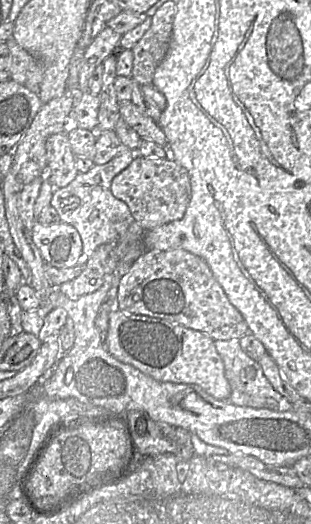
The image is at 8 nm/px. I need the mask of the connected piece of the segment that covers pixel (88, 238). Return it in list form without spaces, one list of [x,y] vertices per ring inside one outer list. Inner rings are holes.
[[[121,144],[117,154],[106,164],[94,166],[86,173],[78,173],[76,178],[63,188],[55,188],[50,206],[59,214],[61,222],[73,226],[81,236],[83,254],[90,257],[102,244],[117,238],[115,221],[126,220],[131,224],[134,219],[126,203],[117,199],[111,192],[113,178],[129,166],[137,153]]]

